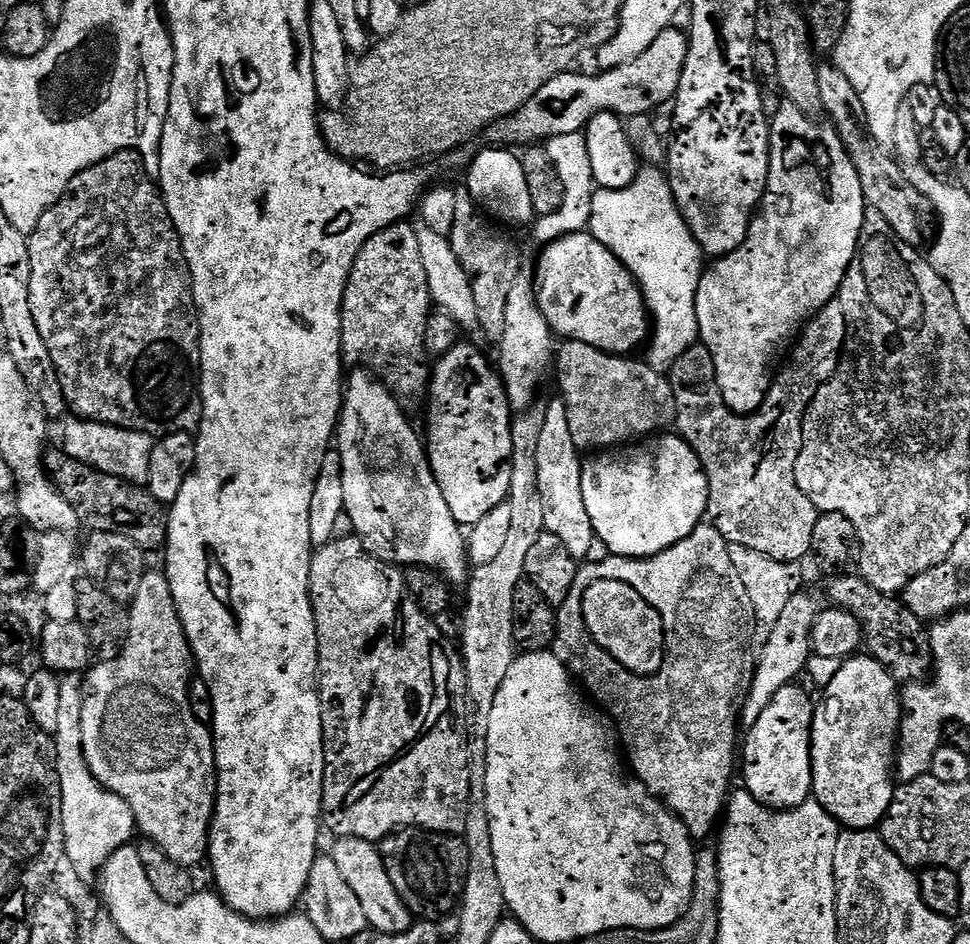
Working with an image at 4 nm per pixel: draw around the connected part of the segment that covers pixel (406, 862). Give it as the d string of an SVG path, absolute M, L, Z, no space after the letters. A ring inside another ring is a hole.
M443 832L416 834L407 844L400 838L379 841L380 857L390 874L394 890L411 910L413 917L422 920L439 920L459 905L460 895L466 886L466 874L470 866L470 854L463 836L446 836ZM412 851L412 860L408 857Z

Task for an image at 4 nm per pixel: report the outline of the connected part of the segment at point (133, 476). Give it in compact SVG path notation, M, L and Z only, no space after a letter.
M65 419L62 447L78 462L102 470L111 476L128 480L131 484L147 485L150 474L150 454L153 437L145 432L131 432L128 428L115 428L113 424L99 424L93 420Z

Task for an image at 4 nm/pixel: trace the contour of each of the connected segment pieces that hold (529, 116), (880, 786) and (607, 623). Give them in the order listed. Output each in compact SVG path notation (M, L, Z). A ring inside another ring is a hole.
M673 26L662 34L658 34L658 38L654 38L652 45L642 54L638 54L638 58L617 68L597 71L597 76L583 76L580 72L569 70L550 78L550 82L546 82L546 86L542 86L542 90L538 90L538 94L534 94L534 98L530 98L530 102L526 102L524 108L519 108L513 116L509 116L503 122L495 125L494 131L496 131L497 138L500 139L497 141L508 146L516 146L512 144L532 146L537 142L547 142L558 138L558 134L583 132L587 128L590 118L598 115L599 112L613 112L615 116L621 118L629 118L628 116L639 118L642 115L655 113L655 108L662 107L667 100L668 103L675 101L676 91L682 82L682 70L686 66L686 54L688 53L687 35L681 29L679 32L678 28Z
M857 654L845 659L838 674L834 675L833 681L822 688L824 697L818 700L814 708L812 718L812 796L821 804L829 814L834 817L837 824L845 829L854 828L875 829L884 815L890 810L892 805L892 793L894 791L894 765L896 763L896 753L898 751L898 733L900 731L900 697L901 689L898 681L890 675L880 663L867 654Z
M613 580L594 582L594 586L584 591L582 614L588 627L588 633L594 638L594 642L598 642L598 646L602 646L602 650L606 650L606 654L610 654L610 658L617 660L626 670L630 670L636 676L652 676L662 666L664 661L662 618L658 610L652 608L650 602L646 602L642 594L638 594L638 590L626 586L626 582L614 582Z

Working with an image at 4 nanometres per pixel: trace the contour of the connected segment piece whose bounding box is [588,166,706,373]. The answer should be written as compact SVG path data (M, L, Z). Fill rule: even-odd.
M656 166L644 167L637 171L634 182L622 190L602 188L593 191L592 217L588 220L588 228L592 236L602 242L602 246L609 248L626 265L639 284L644 303L648 305L648 315L654 325L646 344L646 362L654 370L667 373L674 366L674 362L678 362L678 358L686 354L692 344L697 343L700 331L696 317L696 295L698 282L706 267L706 257L688 228L688 223L682 218L676 199L672 197L667 175L661 169L659 172Z

